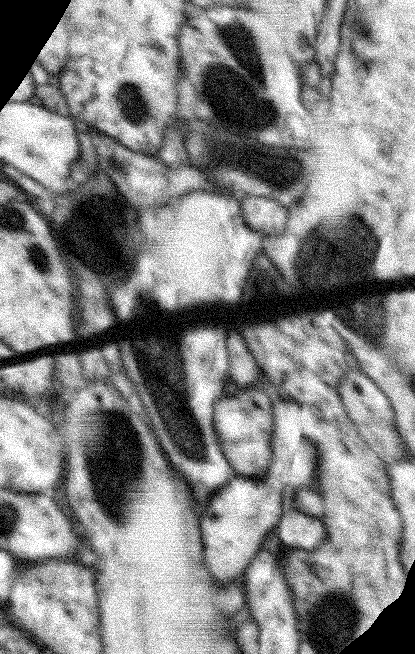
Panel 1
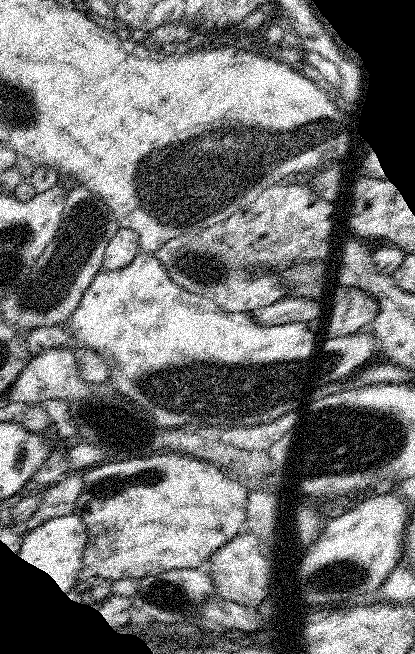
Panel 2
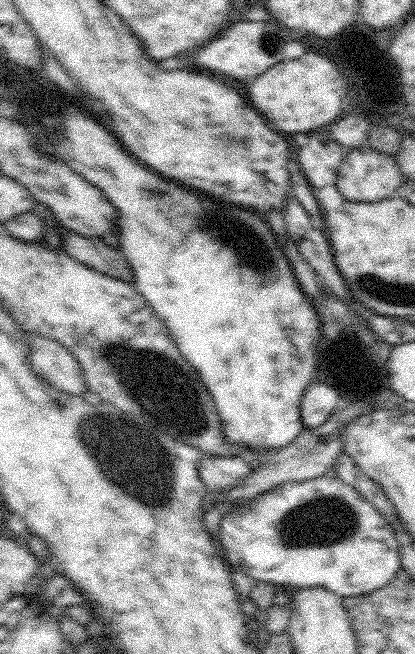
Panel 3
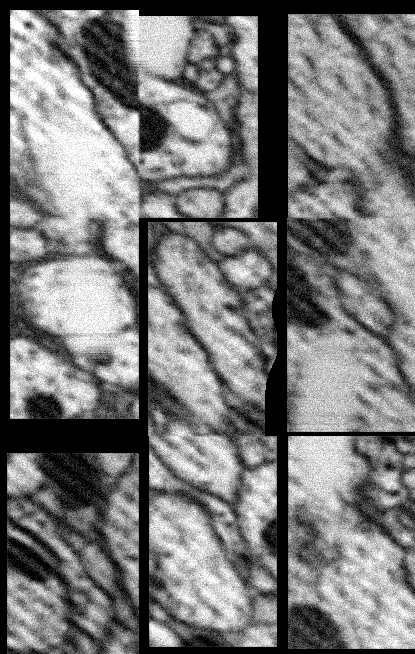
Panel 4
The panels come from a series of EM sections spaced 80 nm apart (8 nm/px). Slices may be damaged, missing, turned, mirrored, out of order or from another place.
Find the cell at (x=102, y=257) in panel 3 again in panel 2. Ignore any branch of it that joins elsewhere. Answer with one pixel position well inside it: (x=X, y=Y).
(x=289, y=310)

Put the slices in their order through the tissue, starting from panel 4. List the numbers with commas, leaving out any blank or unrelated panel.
4, 3, 1, 2

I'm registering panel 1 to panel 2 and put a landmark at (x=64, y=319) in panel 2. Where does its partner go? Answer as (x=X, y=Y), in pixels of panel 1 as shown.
(x=194, y=180)

